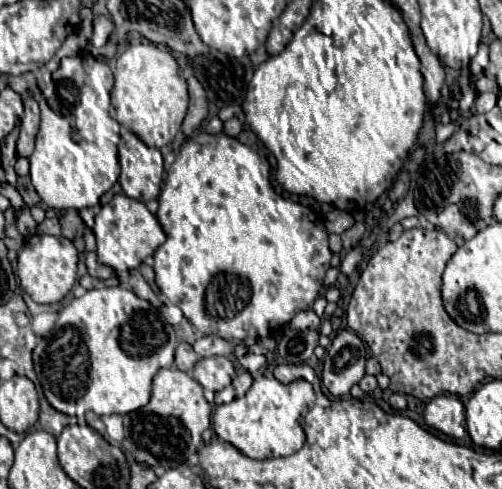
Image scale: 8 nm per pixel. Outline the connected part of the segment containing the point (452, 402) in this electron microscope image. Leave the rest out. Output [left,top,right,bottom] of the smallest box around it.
[425,396,465,438]

